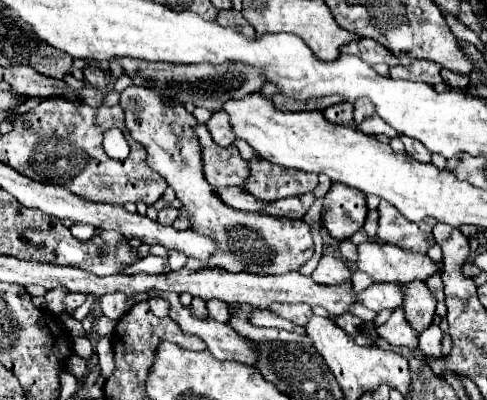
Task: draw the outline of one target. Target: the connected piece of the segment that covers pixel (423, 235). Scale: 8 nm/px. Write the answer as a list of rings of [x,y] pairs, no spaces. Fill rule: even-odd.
[[[386,200],[380,202],[378,212],[380,212],[380,228],[378,228],[380,242],[394,244],[402,250],[416,254],[426,254],[428,248],[434,244],[432,218],[426,218],[422,222],[410,222],[408,218],[398,214],[398,210]]]

